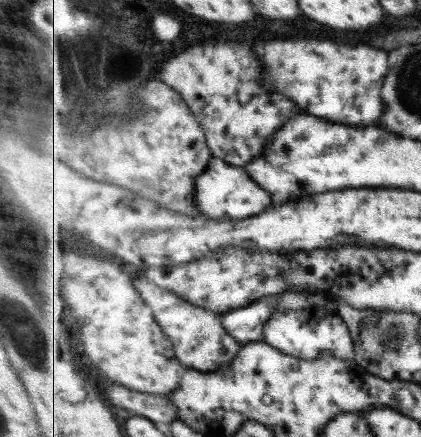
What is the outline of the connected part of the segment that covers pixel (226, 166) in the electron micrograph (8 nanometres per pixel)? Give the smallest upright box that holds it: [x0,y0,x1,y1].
[195,156,275,222]

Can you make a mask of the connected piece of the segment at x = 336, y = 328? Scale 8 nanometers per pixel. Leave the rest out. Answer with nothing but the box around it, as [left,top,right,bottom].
[264,307,357,361]

